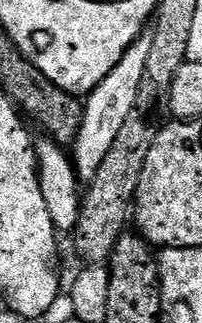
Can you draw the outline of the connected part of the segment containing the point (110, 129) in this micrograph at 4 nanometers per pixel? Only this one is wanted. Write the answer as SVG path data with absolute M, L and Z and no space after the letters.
M141 36L136 43L118 60L118 64L94 88L91 94L87 95L84 102L84 115L82 116L82 128L78 132L76 141L70 147L72 165L81 183L91 182L92 177L98 172L102 160L106 160L106 152L110 152L110 144L114 144L122 124L126 124L126 116L137 109L140 101L140 85L142 84L142 72L146 72L146 59L150 53L150 37Z

